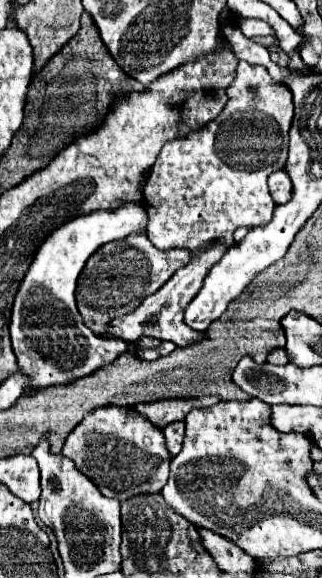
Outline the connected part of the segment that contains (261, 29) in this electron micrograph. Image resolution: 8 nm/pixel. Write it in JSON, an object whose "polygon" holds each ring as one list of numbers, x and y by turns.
{"polygon":[[243,19,239,23,239,29,245,37,251,37,251,33,259,33,259,35,273,35,273,29,269,25,265,25,265,21,259,19]]}

